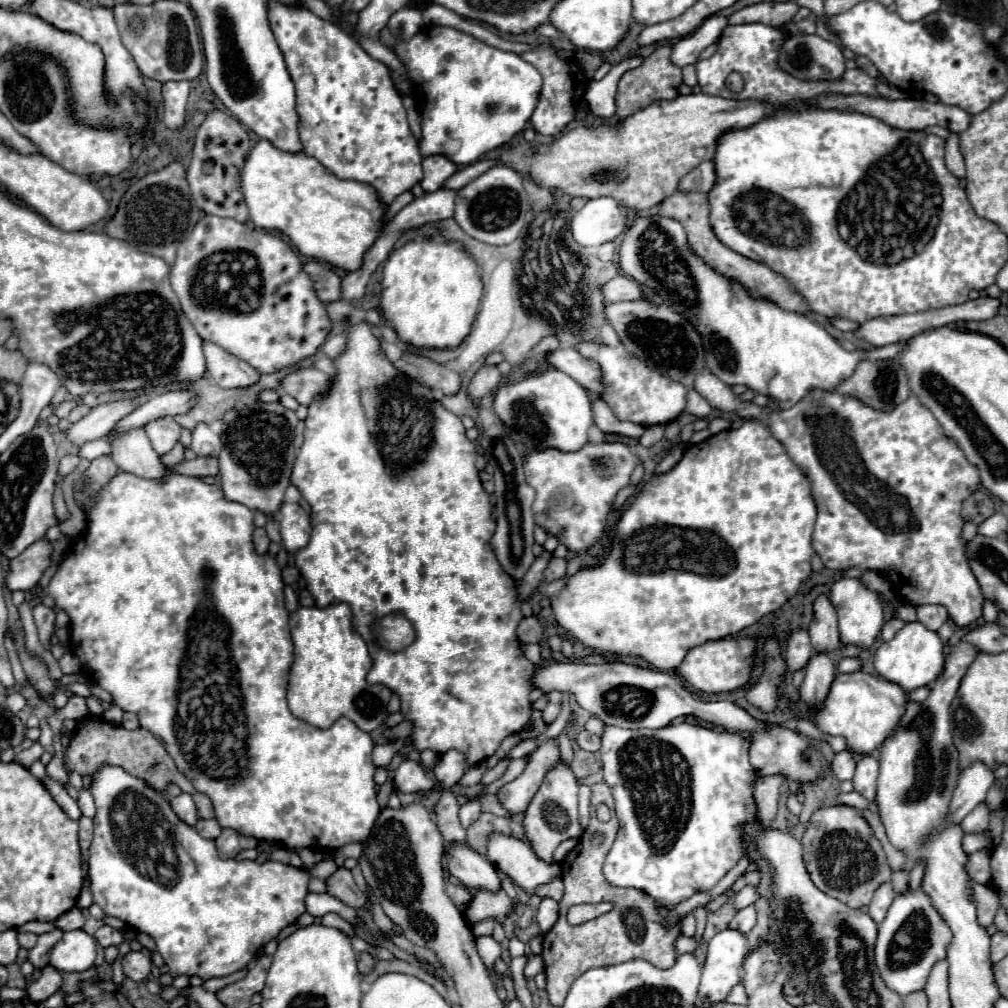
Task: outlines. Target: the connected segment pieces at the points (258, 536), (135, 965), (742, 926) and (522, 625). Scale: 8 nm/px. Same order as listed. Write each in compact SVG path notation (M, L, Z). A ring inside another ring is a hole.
M255 528L255 532L253 532L253 544L255 544L255 550L257 552L267 552L267 548L269 548L269 536L267 536L267 532L265 532L265 528Z
M129 950L129 952L123 956L121 964L123 964L125 976L127 976L129 980L135 980L135 982L145 980L147 974L151 972L151 960L149 960L143 952Z
M751 904L751 906L747 906L735 914L735 918L731 920L731 926L737 928L739 932L747 934L755 926L755 920L757 920L757 912L755 912L755 906Z
M529 616L529 618L523 618L517 626L517 640L525 646L525 644L531 644L531 642L539 642L543 638L543 630L541 630L541 624L535 616Z

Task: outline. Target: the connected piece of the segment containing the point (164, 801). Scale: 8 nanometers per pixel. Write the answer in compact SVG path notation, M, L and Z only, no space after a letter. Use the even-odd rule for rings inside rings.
M101 766L93 776L91 776L91 786L89 786L89 792L91 796L95 798L95 806L97 806L97 814L93 818L95 822L95 832L93 832L93 842L91 842L91 848L89 848L89 882L91 882L91 892L93 892L93 902L99 904L103 908L103 912L107 916L115 916L115 918L121 918L123 922L127 922L129 926L137 928L139 932L145 932L149 934L155 944L157 944L157 952L163 956L167 968L169 968L169 974L175 978L179 974L185 974L185 976L199 976L203 980L209 980L209 978L221 978L221 976L229 976L241 968L245 968L259 946L265 946L269 940L273 940L285 926L289 926L291 922L295 922L303 912L305 912L305 896L307 896L307 882L309 882L309 872L303 870L303 868L293 868L293 866L287 866L287 864L281 864L281 862L255 862L255 860L233 860L233 858L221 858L217 854L217 848L215 848L215 840L205 840L203 836L197 834L195 828L187 826L183 820L179 820L179 816L171 810L169 806L169 798L153 788L149 788L149 784L145 784L145 780L141 778L135 778L131 774L127 774L123 768L119 766ZM111 814L131 814L131 818L127 818L127 828L119 826L117 822L113 822Z

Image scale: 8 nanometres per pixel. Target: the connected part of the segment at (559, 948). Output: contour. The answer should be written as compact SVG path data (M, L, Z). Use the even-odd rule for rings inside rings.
M605 782L593 786L593 798L591 798L591 820L585 828L579 844L567 854L567 858L561 862L561 878L563 878L563 898L559 900L559 920L555 926L543 936L543 962L545 962L545 974L547 974L547 992L553 1006L561 1006L571 984L579 978L579 974L587 972L589 968L599 966L613 966L627 960L647 960L657 968L671 968L675 964L675 940L681 934L679 924L671 924L667 920L667 914L661 912L655 898L649 894L637 890L637 888L617 888L611 886L603 872L599 870L599 848L603 850L603 862L605 856L615 840L615 826L619 828L619 820L613 812L613 796ZM597 804L607 804L611 810L609 822L599 822L595 816ZM601 834L601 844L593 844L593 836ZM575 864L593 864L593 872L585 868L585 872L579 872L579 866ZM595 902L611 902L613 910L605 916L599 916L595 920L585 922L583 926L571 926L565 918L567 910L576 904L595 904Z

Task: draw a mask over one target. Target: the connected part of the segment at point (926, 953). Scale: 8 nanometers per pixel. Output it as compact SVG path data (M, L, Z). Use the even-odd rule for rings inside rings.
M919 890L911 894L897 894L885 920L879 924L879 936L875 944L875 964L883 982L895 990L899 996L923 990L931 966L945 958L945 948L951 940L951 930L939 918L937 910L931 906L929 896Z

